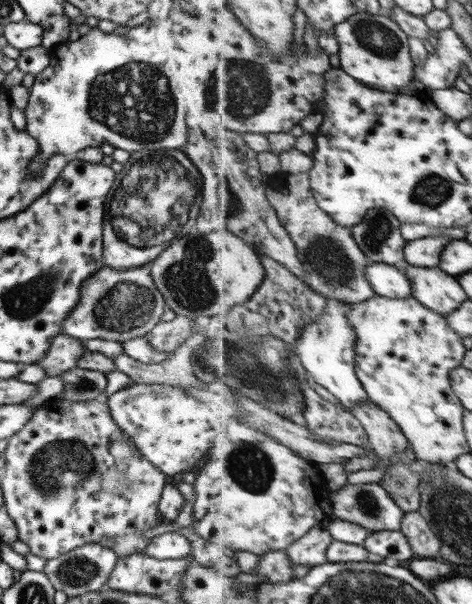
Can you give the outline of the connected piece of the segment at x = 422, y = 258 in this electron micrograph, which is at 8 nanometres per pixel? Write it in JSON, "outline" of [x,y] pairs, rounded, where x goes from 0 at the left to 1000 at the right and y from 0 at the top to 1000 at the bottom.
{"outline":[[[924,389],[864,399],[858,409],[860,437],[900,444],[928,442],[934,417],[960,396],[960,391]]]}

